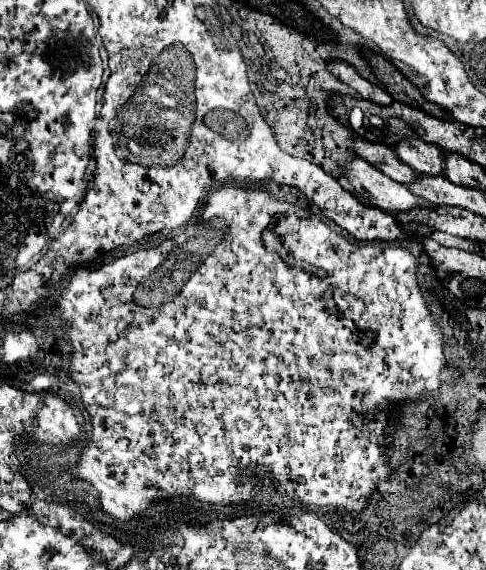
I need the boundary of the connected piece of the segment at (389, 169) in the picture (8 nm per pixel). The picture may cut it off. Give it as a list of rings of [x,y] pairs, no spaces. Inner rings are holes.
[[[356,139],[354,143],[354,151],[366,159],[368,163],[372,163],[374,167],[378,167],[384,175],[388,175],[390,179],[398,181],[398,183],[410,183],[410,179],[422,179],[420,173],[416,173],[412,167],[408,167],[406,163],[402,163],[398,159],[398,155],[392,151],[392,147],[384,145],[384,143],[370,143],[366,139]]]

